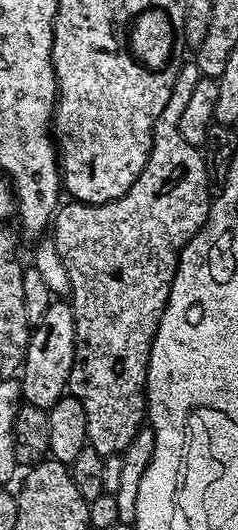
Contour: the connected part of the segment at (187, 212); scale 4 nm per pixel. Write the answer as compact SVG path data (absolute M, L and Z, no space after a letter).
M193 59L187 60L180 67L180 71L176 75L176 83L172 87L172 95L168 99L160 119L154 125L154 138L152 139L148 163L144 163L144 171L140 171L136 183L132 183L132 187L123 197L117 197L115 201L109 201L103 205L86 205L83 201L71 200L69 202L70 205L63 204L52 218L52 230L54 229L52 240L56 243L56 251L60 251L60 259L64 259L64 267L68 271L68 279L70 280L69 296L71 298L74 297L74 301L72 300L75 336L74 366L70 372L68 389L76 399L80 399L80 403L86 412L86 418L88 419L86 436L89 448L96 450L101 457L106 458L114 454L123 453L128 447L128 443L132 443L132 439L138 434L138 430L143 428L144 422L147 420L146 372L150 362L150 348L154 342L154 336L158 330L162 312L166 309L166 304L168 303L170 288L178 270L178 256L182 253L184 246L200 232L202 225L206 222L206 217L210 214L210 206L212 204L210 184L212 184L212 178L209 175L206 161L203 157L203 150L197 145L188 143L188 139L184 139L184 135L180 135L180 119L184 115L184 106L188 104L188 99L192 96L192 90L195 89L199 76L198 64Z

